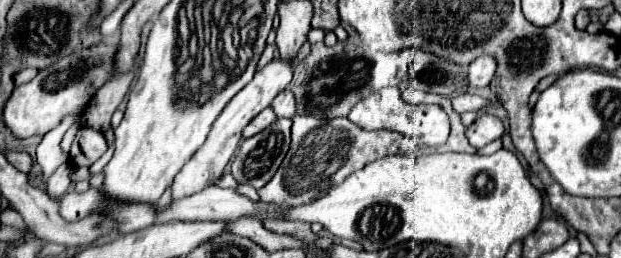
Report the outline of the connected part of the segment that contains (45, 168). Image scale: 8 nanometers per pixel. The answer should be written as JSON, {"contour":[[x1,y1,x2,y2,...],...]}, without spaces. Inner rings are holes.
{"contour":[[70,115,70,119,64,119,54,131,50,131,46,137,43,137,37,146,36,161,42,167,42,173,44,173,46,179,54,173,56,167,60,167,62,163,68,161,68,155,60,147,62,135,66,133,66,129,72,123,80,123,80,121,82,121,82,115,78,115,78,117,76,115]]}

